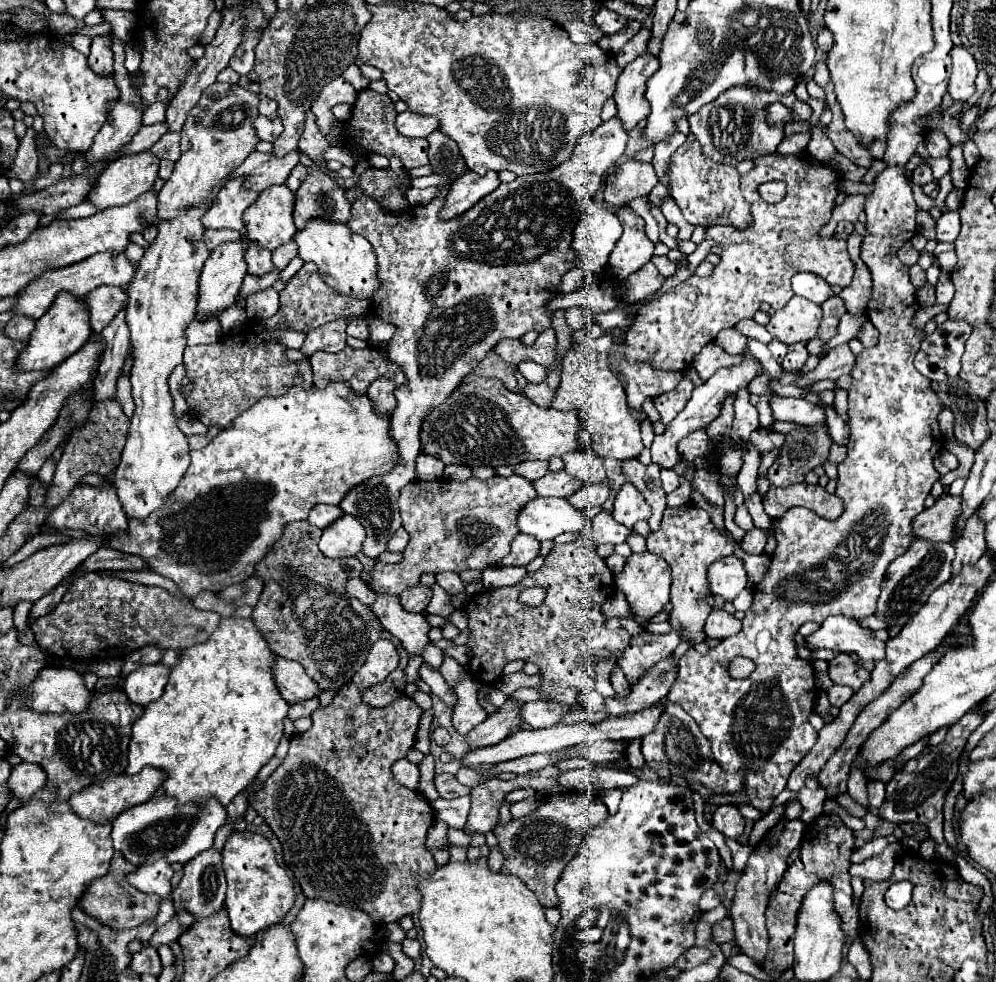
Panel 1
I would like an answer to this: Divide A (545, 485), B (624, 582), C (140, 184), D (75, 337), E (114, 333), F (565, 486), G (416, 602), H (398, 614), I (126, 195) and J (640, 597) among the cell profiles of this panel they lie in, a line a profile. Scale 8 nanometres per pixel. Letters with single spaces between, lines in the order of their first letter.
A F
B J
C I
D
E
G
H

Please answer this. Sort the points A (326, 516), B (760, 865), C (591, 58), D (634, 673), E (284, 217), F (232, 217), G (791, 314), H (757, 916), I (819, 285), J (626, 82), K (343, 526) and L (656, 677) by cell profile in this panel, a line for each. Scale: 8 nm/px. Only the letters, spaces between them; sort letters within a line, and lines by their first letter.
A
B H
C
D
E
F
G
I
J
K
L

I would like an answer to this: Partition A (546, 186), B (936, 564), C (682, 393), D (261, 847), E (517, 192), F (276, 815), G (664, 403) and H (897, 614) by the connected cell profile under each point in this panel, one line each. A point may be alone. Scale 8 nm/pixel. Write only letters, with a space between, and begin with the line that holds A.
A E
B H
C G
D
F

